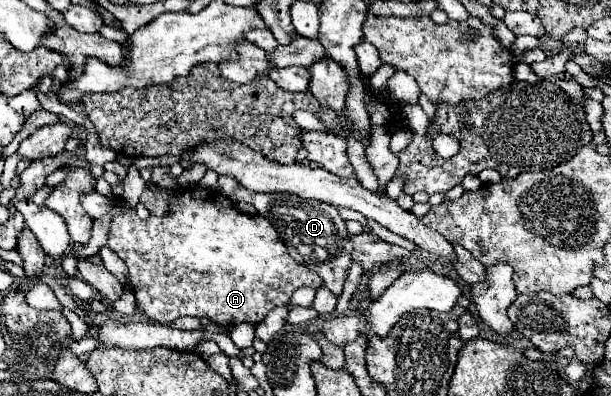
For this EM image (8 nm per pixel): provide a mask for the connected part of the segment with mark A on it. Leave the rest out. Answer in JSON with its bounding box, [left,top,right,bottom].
[108,189,322,327]

